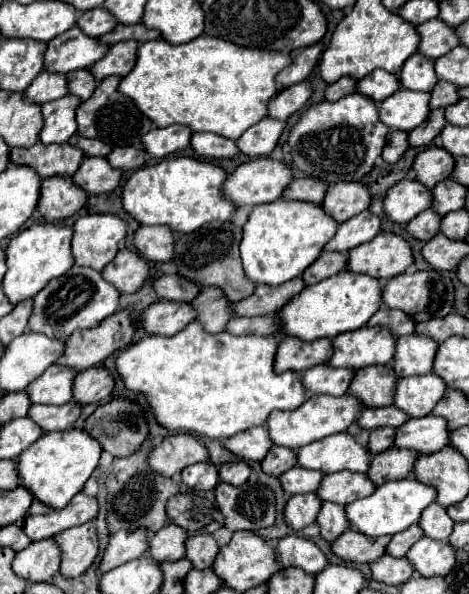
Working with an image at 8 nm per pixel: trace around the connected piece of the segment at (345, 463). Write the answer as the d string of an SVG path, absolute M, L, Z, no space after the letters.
M348 432L332 434L320 442L312 442L298 450L298 466L308 470L322 470L326 474L352 470L368 472L372 454Z

